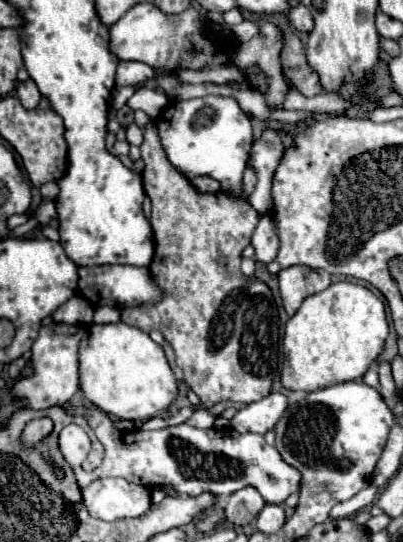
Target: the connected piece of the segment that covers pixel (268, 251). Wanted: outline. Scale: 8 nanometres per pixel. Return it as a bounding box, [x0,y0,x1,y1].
[251,214,279,264]

